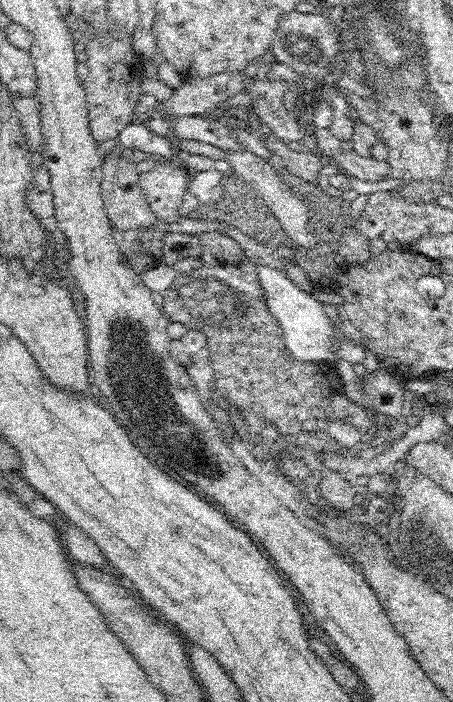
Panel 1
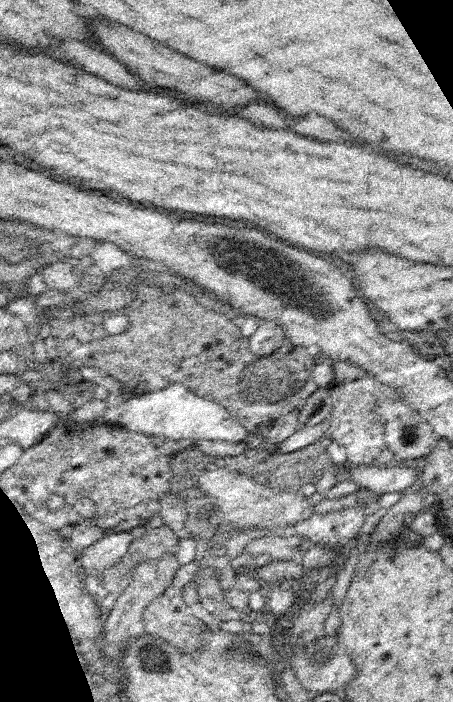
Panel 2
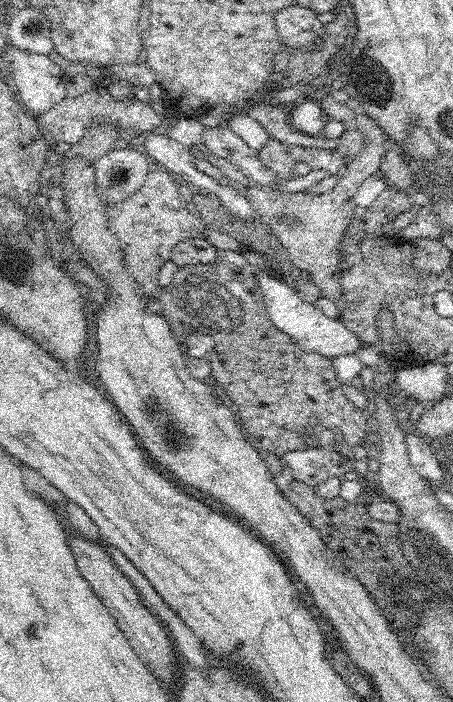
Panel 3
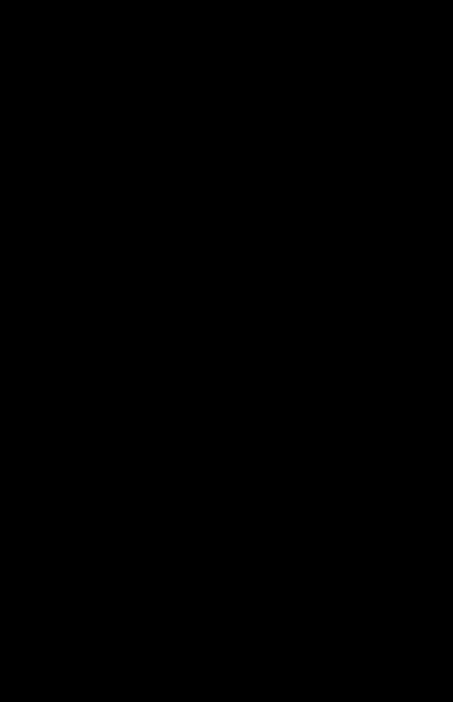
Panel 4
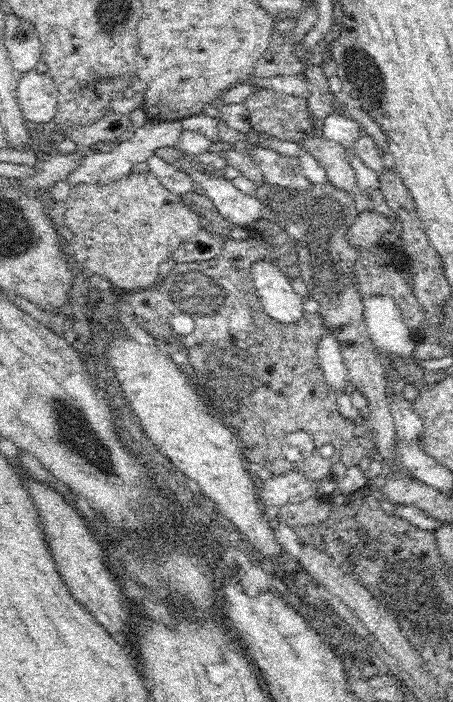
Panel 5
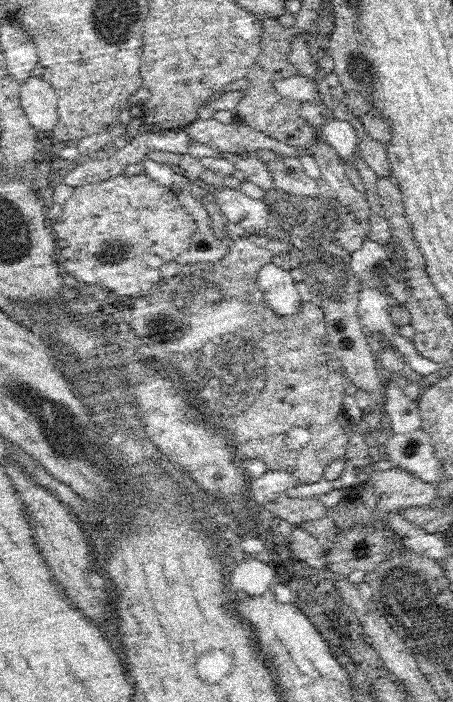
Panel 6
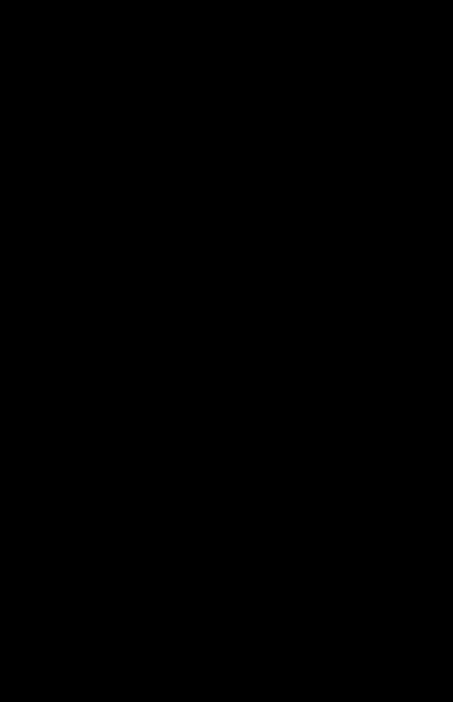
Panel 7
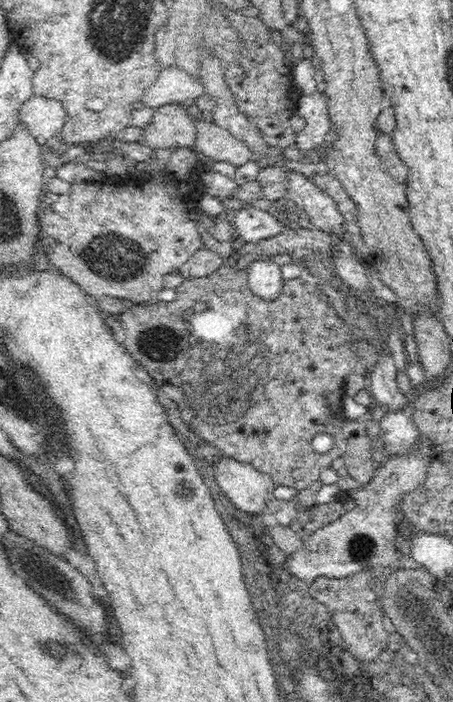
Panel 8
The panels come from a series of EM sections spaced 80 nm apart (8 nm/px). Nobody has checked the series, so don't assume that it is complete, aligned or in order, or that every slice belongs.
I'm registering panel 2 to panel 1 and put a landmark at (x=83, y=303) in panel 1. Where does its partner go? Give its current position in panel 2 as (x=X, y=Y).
(x=381, y=319)

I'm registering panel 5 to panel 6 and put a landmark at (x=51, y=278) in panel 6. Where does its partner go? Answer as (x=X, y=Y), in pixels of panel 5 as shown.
(x=53, y=268)

